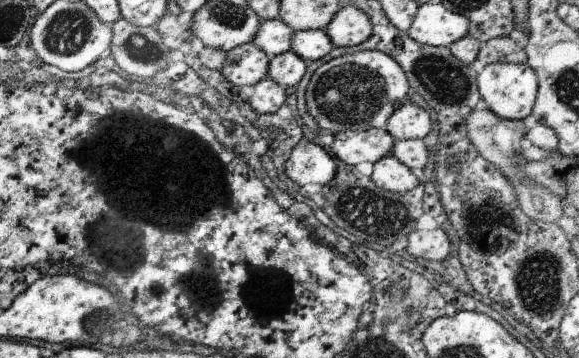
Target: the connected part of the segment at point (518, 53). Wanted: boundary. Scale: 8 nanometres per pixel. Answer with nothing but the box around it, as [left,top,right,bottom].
[478,37,528,66]

